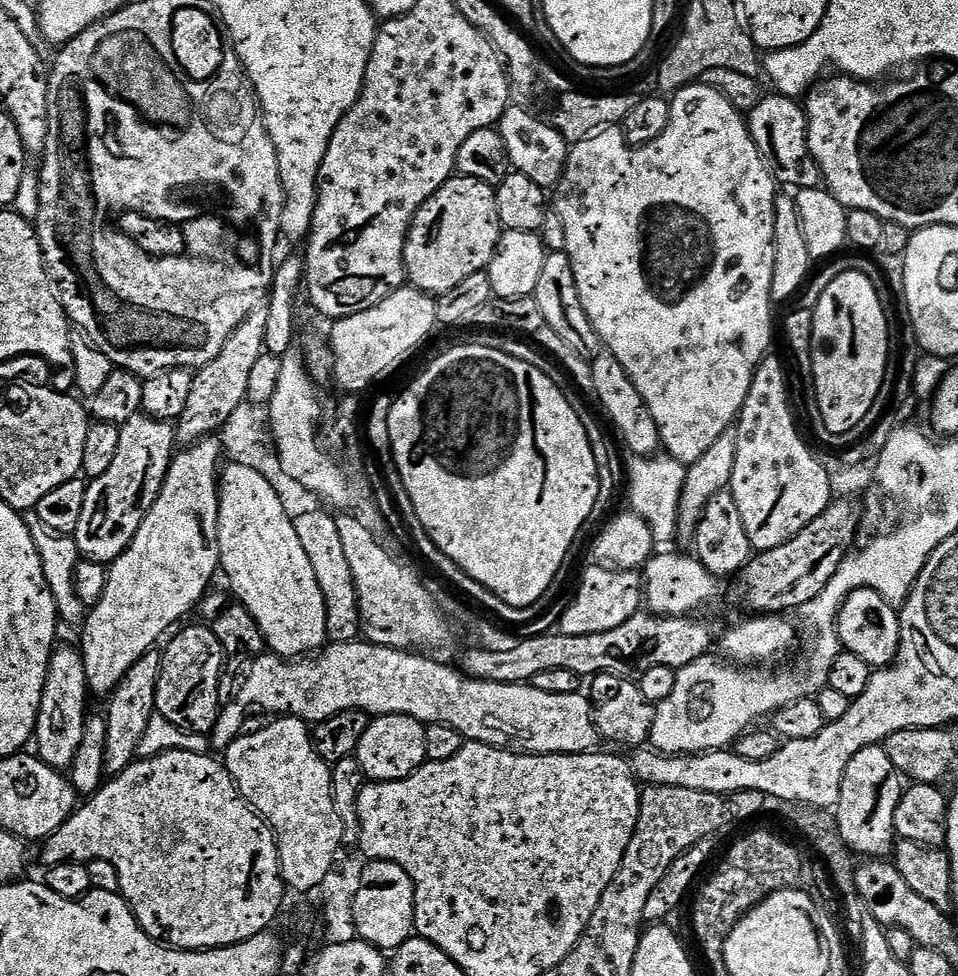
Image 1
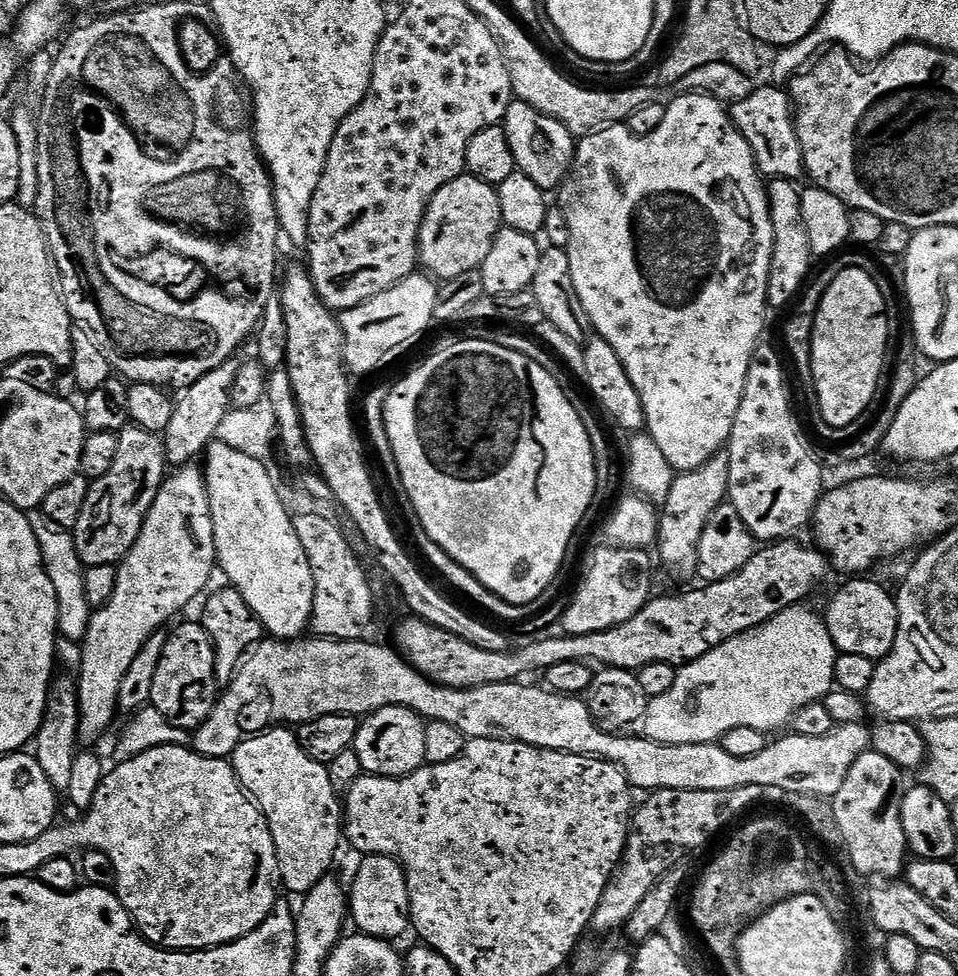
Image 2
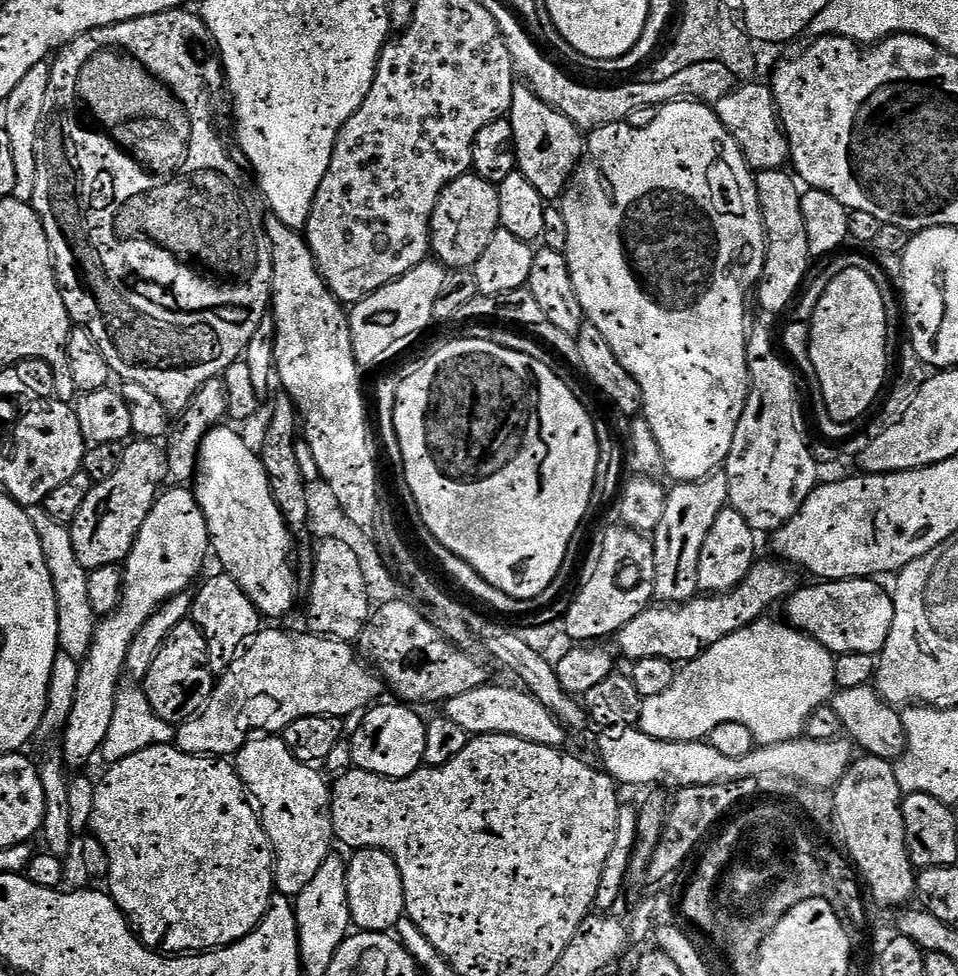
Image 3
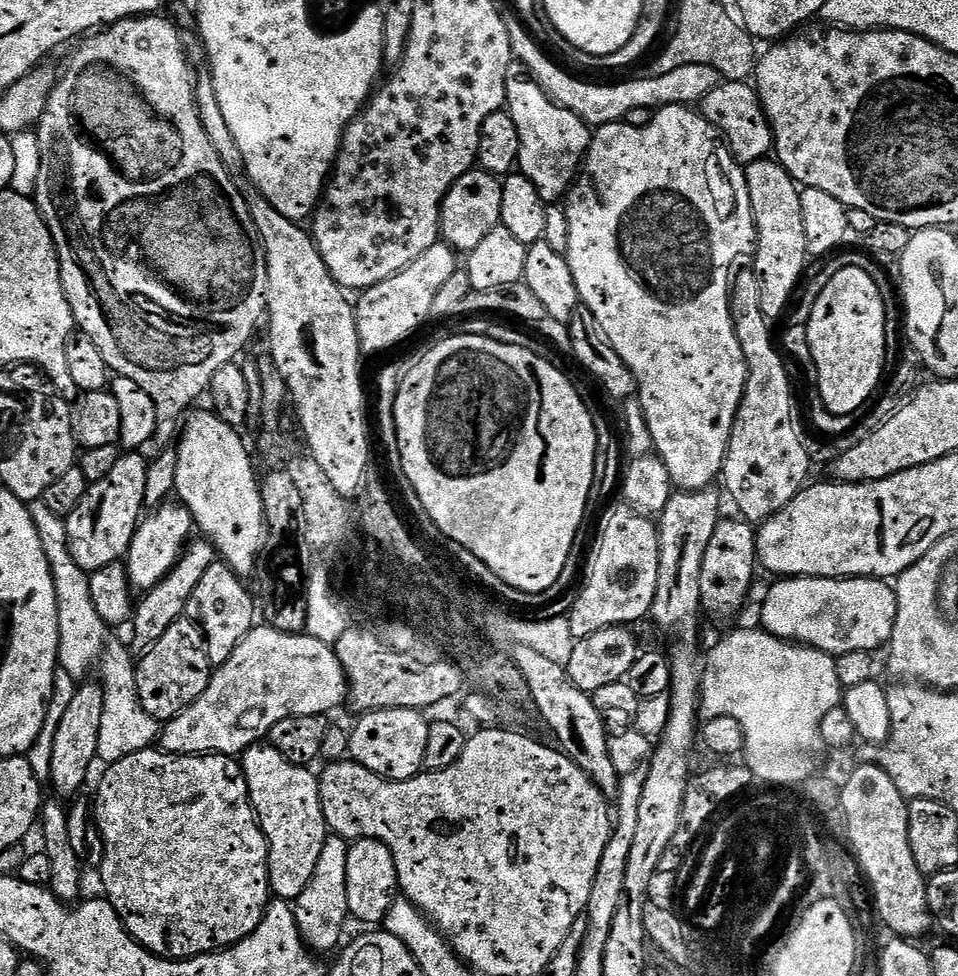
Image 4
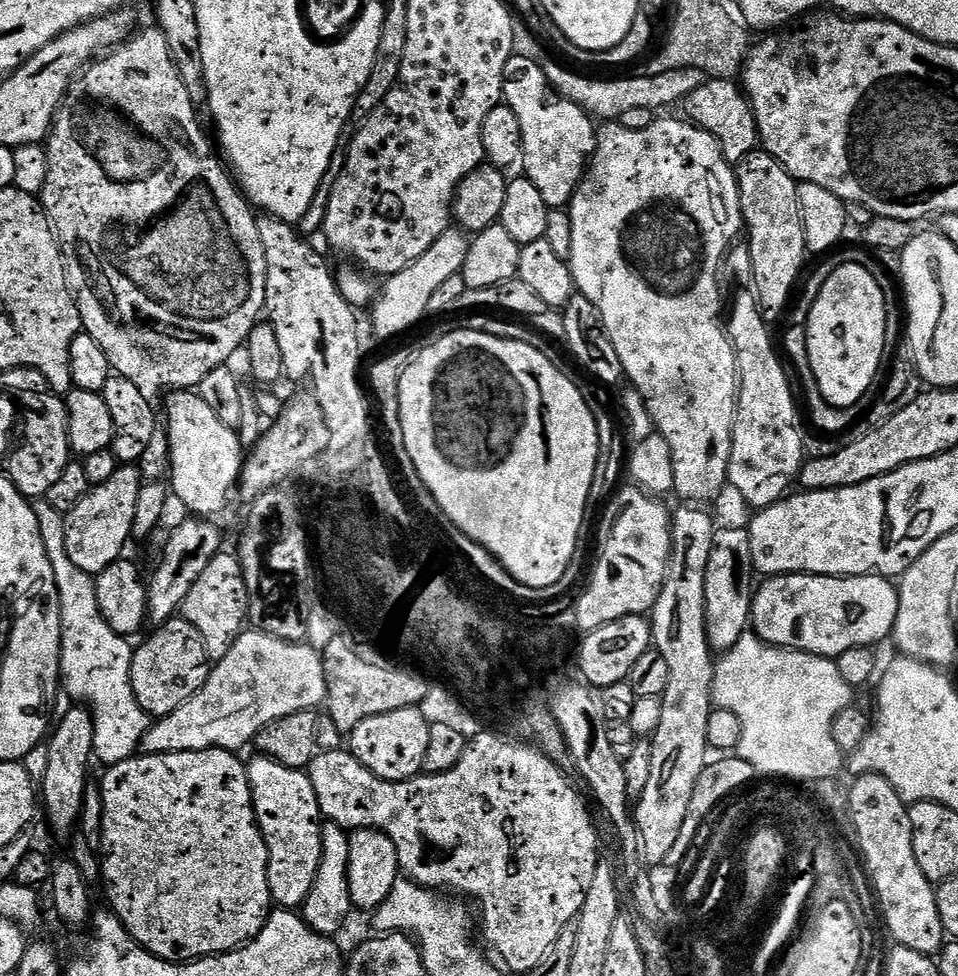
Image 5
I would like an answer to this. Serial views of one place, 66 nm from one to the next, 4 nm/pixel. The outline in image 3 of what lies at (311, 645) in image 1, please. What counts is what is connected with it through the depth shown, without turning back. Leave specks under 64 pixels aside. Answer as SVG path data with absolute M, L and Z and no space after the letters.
M217 426L209 429L202 438L200 456L196 459L194 475L194 491L196 501L200 503L202 514L206 518L206 526L210 537L210 548L220 559L223 571L250 598L261 617L284 616L292 608L296 600L296 580L292 577L292 568L288 565L288 551L294 544L283 514L275 504L271 493L271 482L264 469L264 461L260 459L257 449L242 440L232 428Z

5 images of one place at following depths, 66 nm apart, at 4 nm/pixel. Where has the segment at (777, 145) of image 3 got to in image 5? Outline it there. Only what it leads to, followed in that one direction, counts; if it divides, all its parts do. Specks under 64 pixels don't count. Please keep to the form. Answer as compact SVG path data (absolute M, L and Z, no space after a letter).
M708 78L702 86L682 101L682 108L683 115L697 128L714 134L729 164L738 166L751 152L757 151L760 144L758 122L754 118L754 110L747 92L736 80Z

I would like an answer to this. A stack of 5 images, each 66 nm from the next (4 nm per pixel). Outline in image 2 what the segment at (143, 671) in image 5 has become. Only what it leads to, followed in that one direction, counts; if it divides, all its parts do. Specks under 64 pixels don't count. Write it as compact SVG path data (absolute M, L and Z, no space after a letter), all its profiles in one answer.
M199 622L192 624L177 623L171 633L167 633L162 658L158 662L158 670L154 673L151 707L156 708L170 722L179 728L195 730L210 718L218 699L216 675L214 674L214 658L216 651L212 645L210 634Z

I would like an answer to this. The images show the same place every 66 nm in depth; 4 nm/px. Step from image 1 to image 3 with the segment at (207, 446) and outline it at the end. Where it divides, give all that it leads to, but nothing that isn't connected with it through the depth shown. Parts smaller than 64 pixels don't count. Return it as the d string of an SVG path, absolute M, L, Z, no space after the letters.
M172 486L167 490L169 492L161 491L157 495L156 505L150 510L146 522L142 522L142 530L138 530L138 538L123 565L124 589L120 595L120 605L97 623L90 650L79 661L80 673L76 676L76 689L72 692L72 705L68 708L68 721L64 724L62 755L69 769L87 769L84 767L95 756L97 759L101 755L106 734L110 734L110 721L114 718L114 702L117 692L122 687L120 676L125 675L124 663L126 650L130 650L130 642L134 642L138 630L142 628L146 618L150 618L150 614L157 612L172 596L189 589L188 583L195 578L204 564L204 559L210 556L210 537L206 518L202 514L200 503L196 501L195 491L188 486Z

